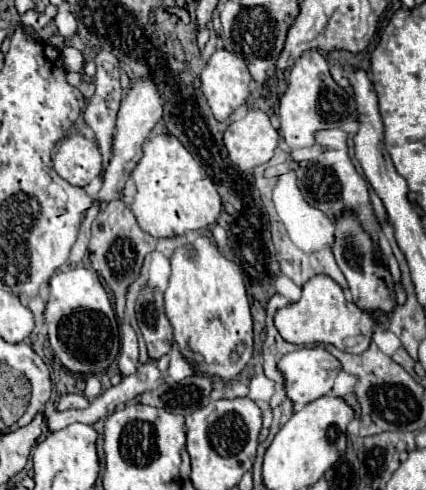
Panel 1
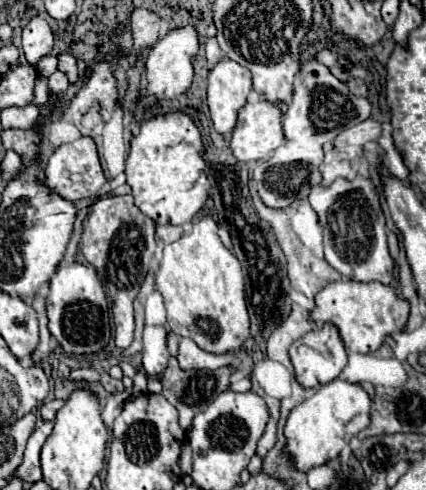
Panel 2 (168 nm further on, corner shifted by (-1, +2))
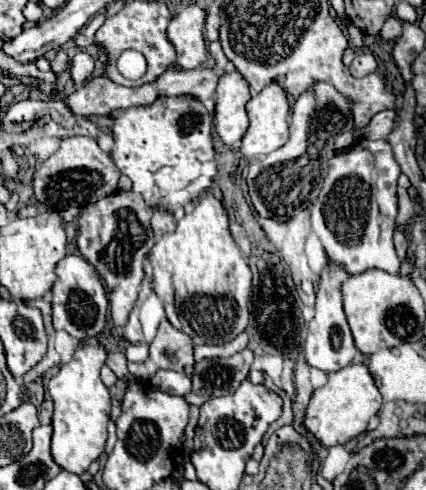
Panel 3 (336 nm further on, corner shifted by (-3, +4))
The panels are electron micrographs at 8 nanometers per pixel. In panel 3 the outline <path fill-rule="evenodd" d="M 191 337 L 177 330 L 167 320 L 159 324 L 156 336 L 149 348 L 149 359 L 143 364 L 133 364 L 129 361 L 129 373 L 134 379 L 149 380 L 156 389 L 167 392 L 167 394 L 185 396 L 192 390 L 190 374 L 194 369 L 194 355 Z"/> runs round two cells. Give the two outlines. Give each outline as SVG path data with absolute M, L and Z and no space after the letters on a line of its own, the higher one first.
M167 320L159 324L156 336L149 348L149 359L143 364L129 361L129 373L134 379L150 380L159 369L171 370L190 376L194 369L191 337L177 330Z
M159 369L149 381L156 389L171 395L183 397L192 390L190 376L171 370Z

